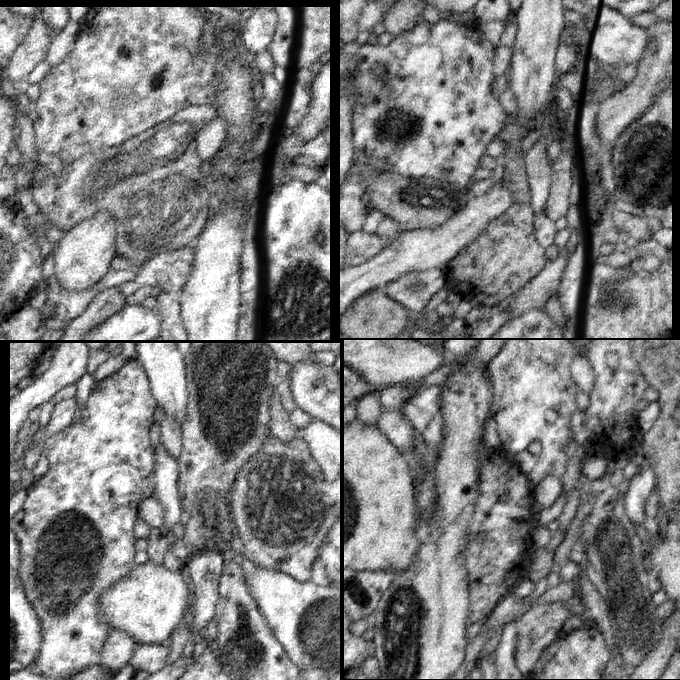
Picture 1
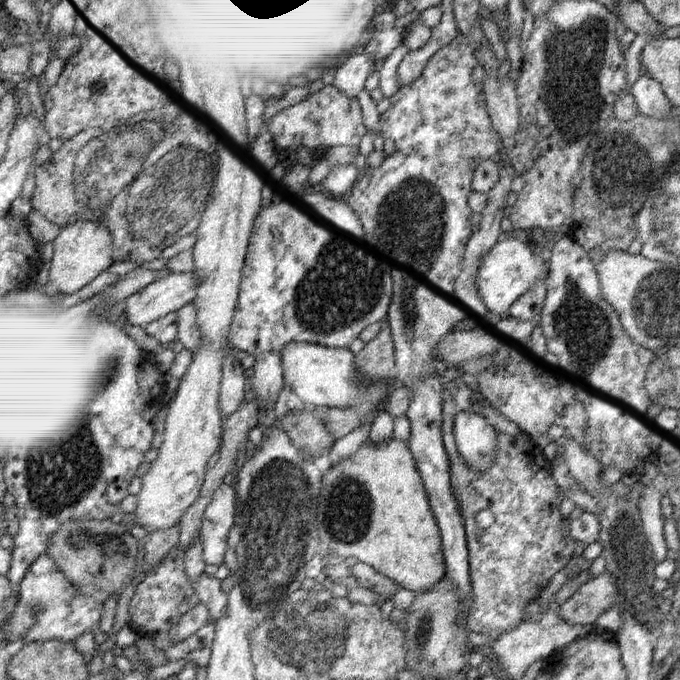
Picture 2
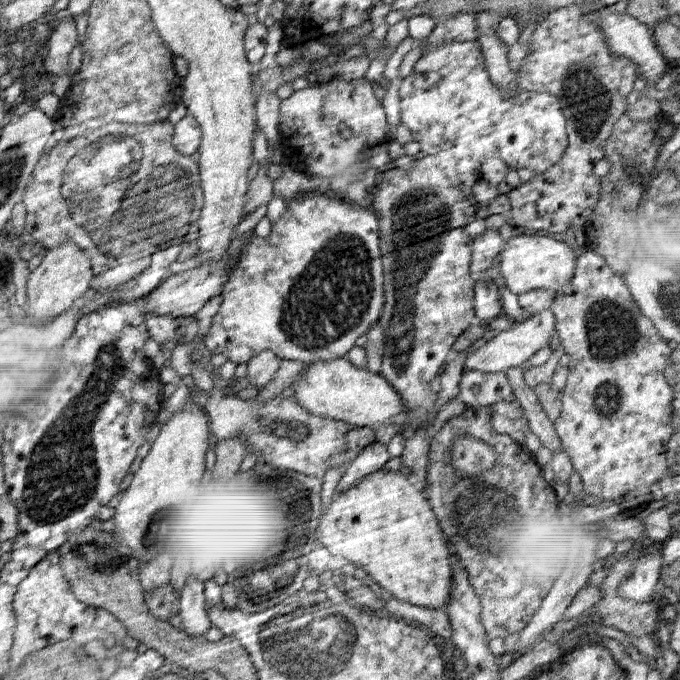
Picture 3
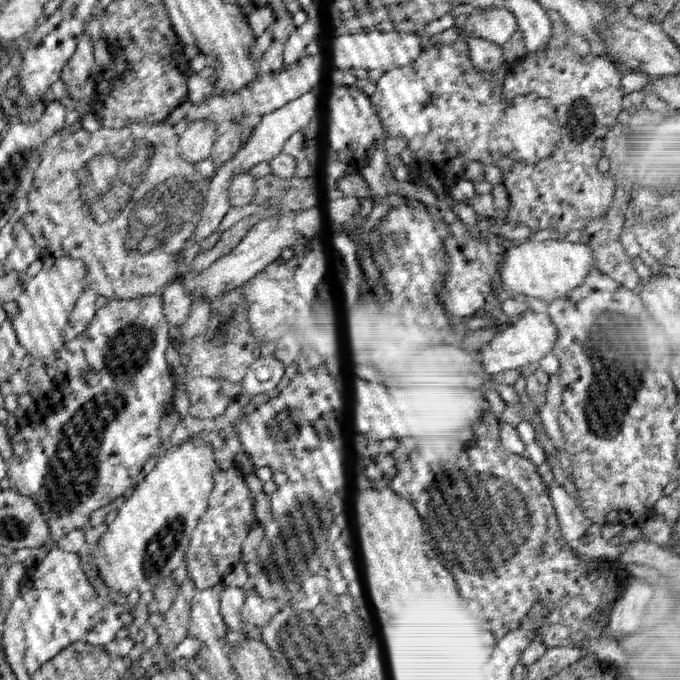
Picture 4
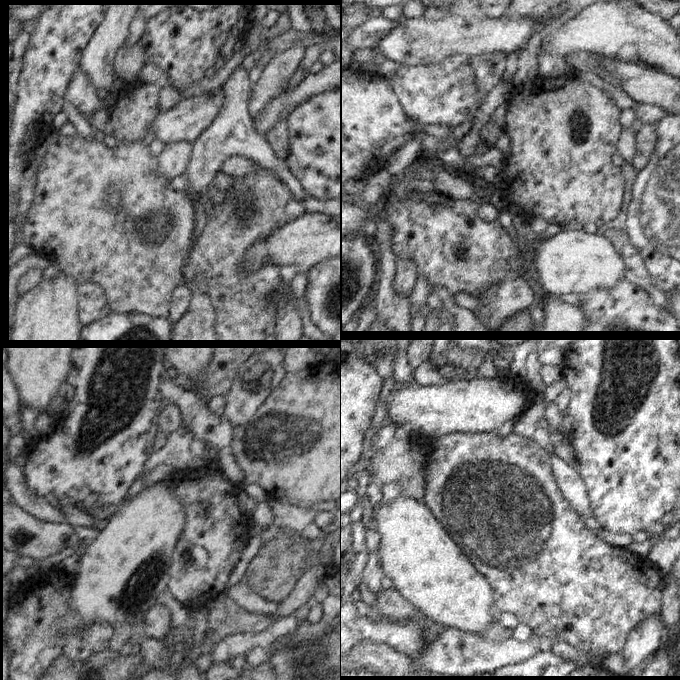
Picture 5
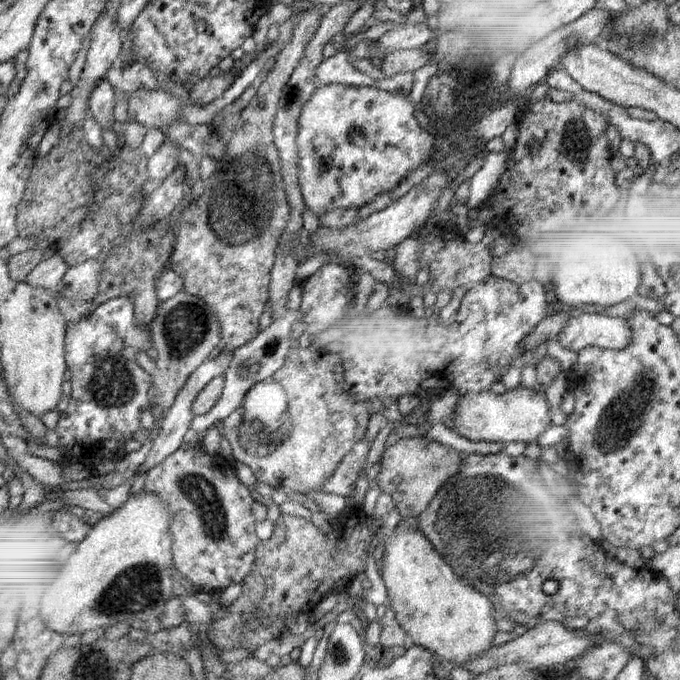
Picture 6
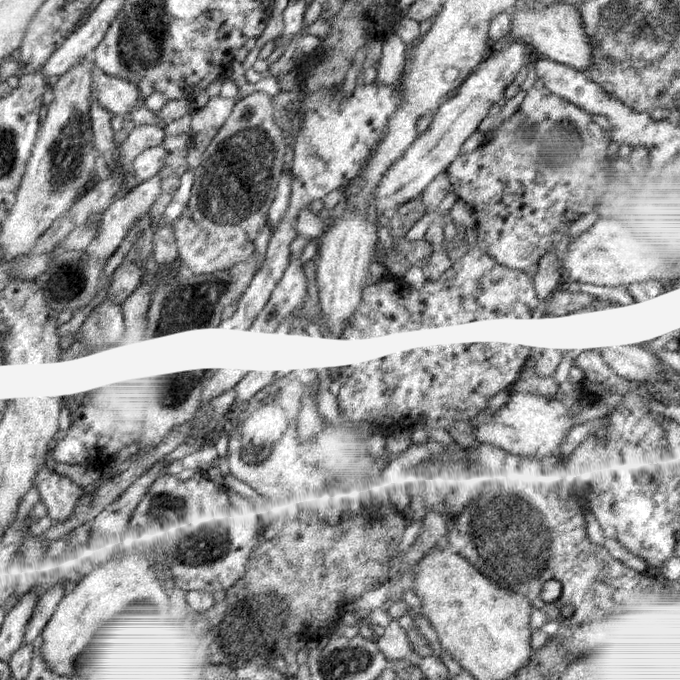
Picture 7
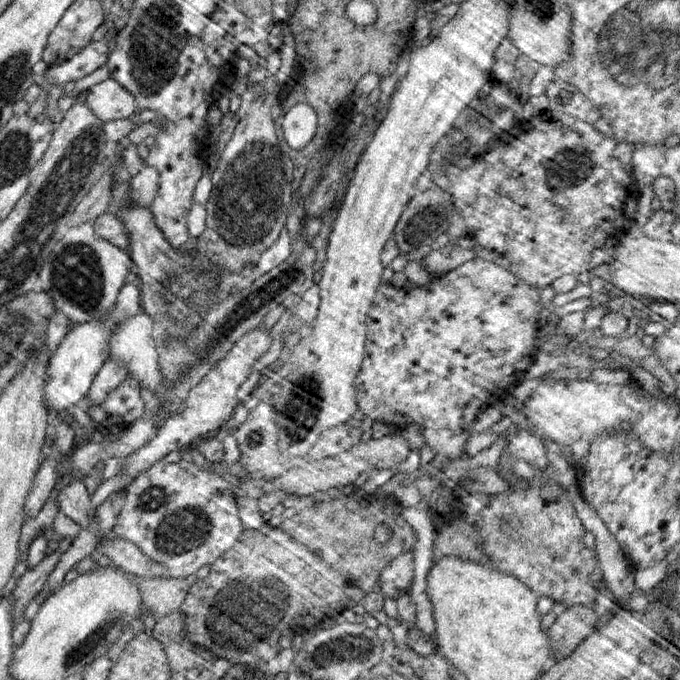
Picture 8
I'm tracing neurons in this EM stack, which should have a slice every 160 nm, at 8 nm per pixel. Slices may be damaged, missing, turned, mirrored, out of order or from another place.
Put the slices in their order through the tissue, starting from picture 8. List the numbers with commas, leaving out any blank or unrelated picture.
8, 7, 6, 5, 4, 3, 2, 1

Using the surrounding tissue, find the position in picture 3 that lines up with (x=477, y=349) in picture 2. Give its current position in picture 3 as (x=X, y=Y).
(x=466, y=363)

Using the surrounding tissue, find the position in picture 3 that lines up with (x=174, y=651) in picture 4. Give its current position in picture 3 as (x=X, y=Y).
(x=166, y=652)

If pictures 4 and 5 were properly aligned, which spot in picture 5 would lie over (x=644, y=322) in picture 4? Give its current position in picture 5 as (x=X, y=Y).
(x=648, y=312)

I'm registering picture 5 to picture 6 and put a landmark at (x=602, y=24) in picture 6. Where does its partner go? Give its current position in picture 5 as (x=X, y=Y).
(x=609, y=19)

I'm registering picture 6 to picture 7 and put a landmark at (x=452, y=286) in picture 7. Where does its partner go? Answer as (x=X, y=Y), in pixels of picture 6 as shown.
(x=466, y=303)

